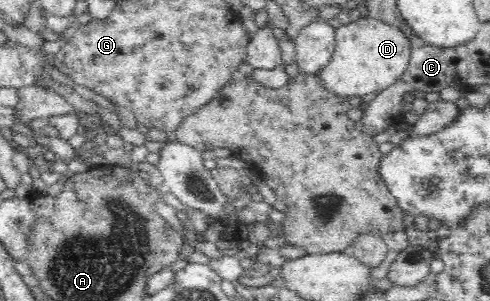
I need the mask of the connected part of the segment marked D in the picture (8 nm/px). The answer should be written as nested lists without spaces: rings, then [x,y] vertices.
[[[355,17],[349,23],[343,24],[335,29],[335,52],[331,57],[328,67],[320,74],[327,90],[340,96],[362,97],[371,93],[380,93],[393,86],[408,69],[412,52],[410,37],[394,25],[384,21],[368,17]]]

